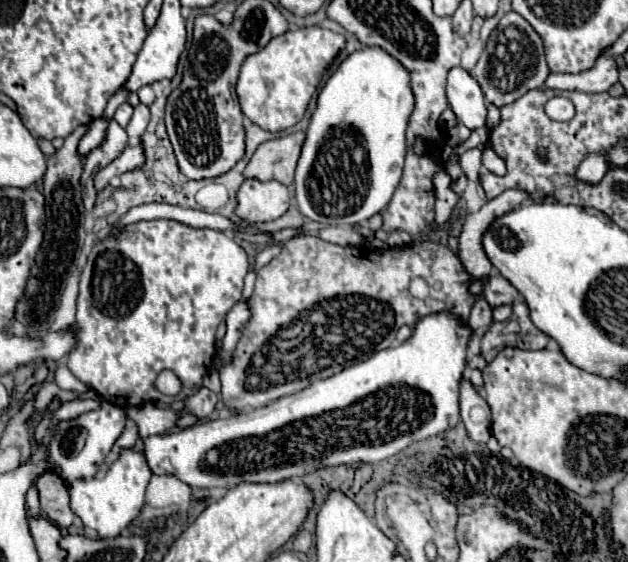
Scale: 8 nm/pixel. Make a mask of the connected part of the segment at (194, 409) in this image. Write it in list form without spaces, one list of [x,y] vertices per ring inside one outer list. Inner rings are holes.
[[[200,387],[200,389],[188,399],[184,411],[186,411],[186,413],[194,413],[194,415],[198,415],[200,419],[204,419],[204,417],[208,417],[208,415],[214,411],[214,405],[216,405],[216,393],[212,393],[212,391],[206,389],[206,387]]]

